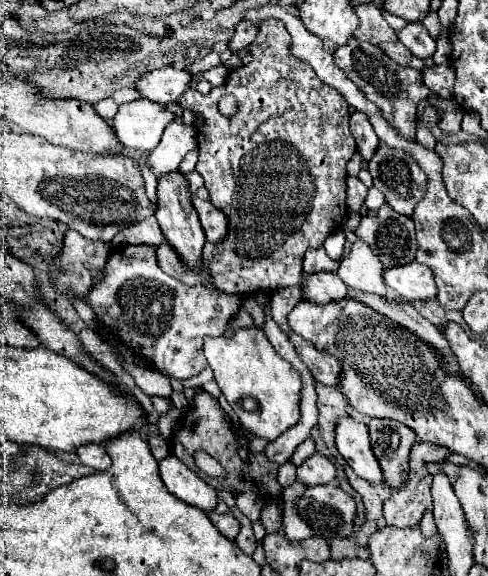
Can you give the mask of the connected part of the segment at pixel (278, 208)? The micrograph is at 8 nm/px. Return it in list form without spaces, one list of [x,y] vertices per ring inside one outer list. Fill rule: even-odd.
[[[264,20],[258,26],[258,36],[256,40],[250,44],[250,54],[252,54],[252,62],[246,66],[240,66],[236,70],[232,70],[228,74],[228,78],[224,80],[222,86],[214,86],[210,90],[208,96],[202,96],[200,92],[196,92],[194,88],[188,88],[176,102],[180,108],[190,110],[194,114],[194,118],[200,118],[198,126],[196,126],[196,138],[198,138],[198,164],[196,164],[196,172],[204,178],[204,186],[210,192],[210,202],[214,206],[218,206],[220,210],[224,210],[226,218],[228,218],[228,234],[224,238],[224,242],[218,244],[206,244],[202,258],[204,258],[204,266],[208,268],[212,282],[218,290],[224,290],[228,294],[254,294],[254,292],[276,292],[280,288],[290,288],[290,286],[300,286],[302,282],[302,258],[306,254],[308,248],[320,248],[326,240],[326,236],[334,230],[334,222],[336,226],[342,222],[342,216],[348,212],[346,208],[346,162],[356,154],[356,144],[354,138],[350,134],[350,106],[348,102],[338,94],[338,90],[334,90],[332,86],[326,86],[316,74],[314,70],[310,70],[310,66],[298,66],[298,62],[290,62],[290,36],[286,34],[286,28],[282,26],[282,22],[278,20]],[[224,94],[232,94],[238,100],[238,112],[236,116],[232,116],[230,120],[226,120],[224,116],[220,116],[218,112],[218,100]]]

